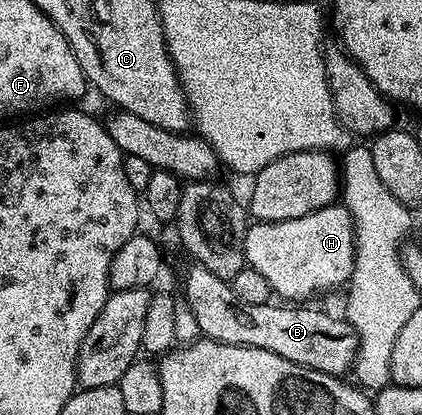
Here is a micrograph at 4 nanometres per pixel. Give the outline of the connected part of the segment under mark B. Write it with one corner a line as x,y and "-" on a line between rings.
193,263
192,269
184,276
184,300
190,313
194,314
195,321
200,327
201,337
209,340
217,340
223,344
241,344
247,348
261,348
270,350
270,354
278,354
278,358
286,358
295,364
301,364
303,368
313,368
322,374
343,377
344,371
351,369
356,363
356,351
360,345
358,334
347,320
331,316
328,312
319,312
312,306
289,306
284,302
269,302
250,306
241,304
234,294
229,281
218,278
216,274
210,274
202,265

